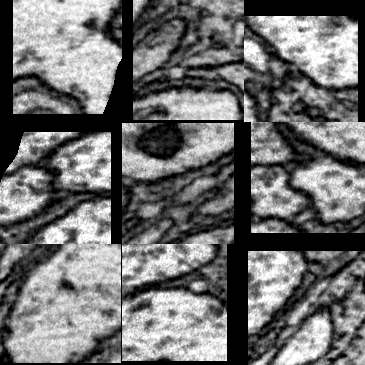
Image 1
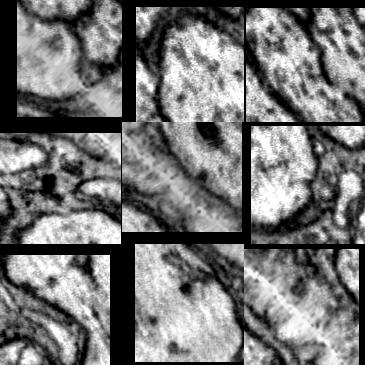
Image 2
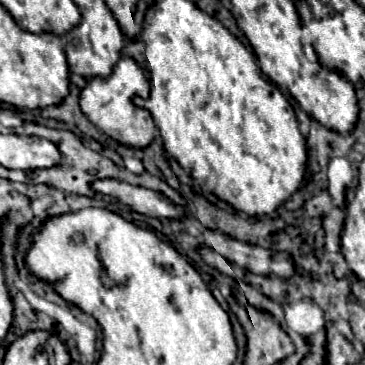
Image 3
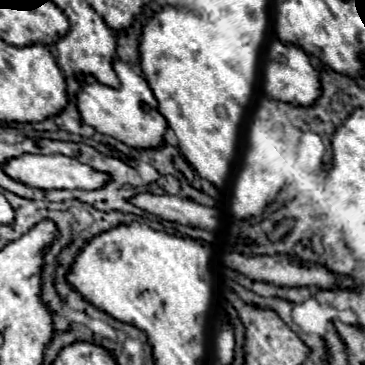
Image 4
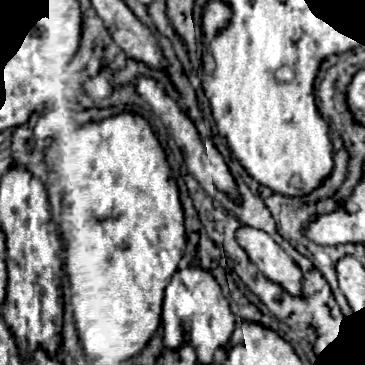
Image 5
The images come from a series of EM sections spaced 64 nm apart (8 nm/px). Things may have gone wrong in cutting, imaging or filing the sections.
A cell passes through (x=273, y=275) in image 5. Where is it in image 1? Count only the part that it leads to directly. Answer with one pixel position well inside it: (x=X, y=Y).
(x=312, y=341)

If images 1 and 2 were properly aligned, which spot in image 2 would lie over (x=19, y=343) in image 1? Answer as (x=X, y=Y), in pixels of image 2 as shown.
(x=20, y=230)

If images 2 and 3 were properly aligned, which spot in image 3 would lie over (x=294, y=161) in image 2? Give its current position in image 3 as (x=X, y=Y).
(x=286, y=151)

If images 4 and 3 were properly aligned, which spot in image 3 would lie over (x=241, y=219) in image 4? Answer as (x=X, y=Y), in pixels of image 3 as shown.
(x=252, y=214)

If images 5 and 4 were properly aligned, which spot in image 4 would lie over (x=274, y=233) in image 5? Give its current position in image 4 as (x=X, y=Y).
(x=93, y=199)

